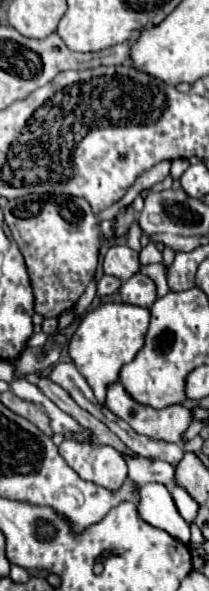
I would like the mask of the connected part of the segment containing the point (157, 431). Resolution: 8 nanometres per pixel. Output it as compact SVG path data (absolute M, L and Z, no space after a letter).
M120 383L106 387L106 405L120 419L128 421L134 431L148 435L152 439L164 439L170 443L180 443L182 433L188 429L192 415L184 405L174 405L166 409L152 409L136 403Z

